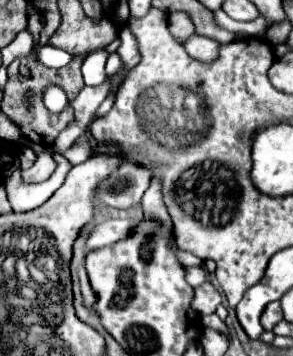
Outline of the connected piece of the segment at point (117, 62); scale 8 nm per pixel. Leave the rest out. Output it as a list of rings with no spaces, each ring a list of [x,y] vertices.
[[[114,52],[113,54],[109,55],[105,67],[107,76],[114,75],[120,72],[122,68],[124,68],[124,64],[121,61],[117,52]]]

